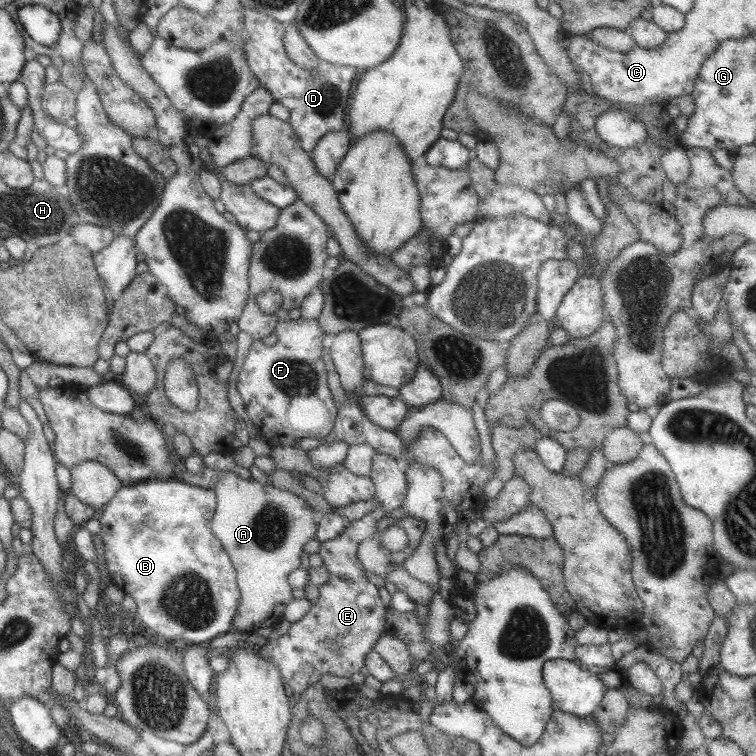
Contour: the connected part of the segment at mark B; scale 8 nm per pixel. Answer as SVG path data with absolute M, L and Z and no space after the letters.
M176 476L172 478L144 479L133 484L123 484L115 491L113 498L109 499L95 515L95 518L101 524L99 538L103 542L103 558L110 582L124 594L131 596L137 606L134 612L135 620L141 622L151 632L161 634L161 640L171 638L171 640L185 640L189 644L199 644L203 640L211 640L211 638L224 635L231 628L233 616L240 599L240 592L236 584L236 574L230 558L210 529L210 520L214 514L215 507L216 498L213 491L185 484L185 482L178 480Z

